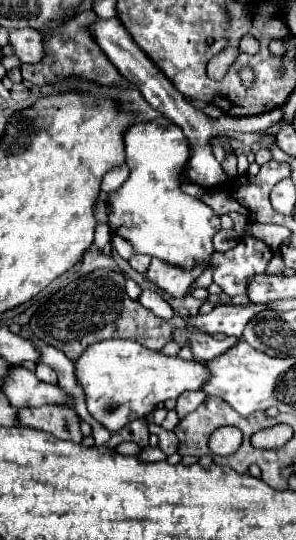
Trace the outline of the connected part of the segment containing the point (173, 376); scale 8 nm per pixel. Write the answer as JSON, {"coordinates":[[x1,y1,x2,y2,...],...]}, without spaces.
{"coordinates":[[104,340,92,344,76,360,76,376,86,390,90,414,108,430,118,432,128,422,146,418,158,402,178,398,186,390,202,390,210,374,204,362,166,356,134,340]]}

